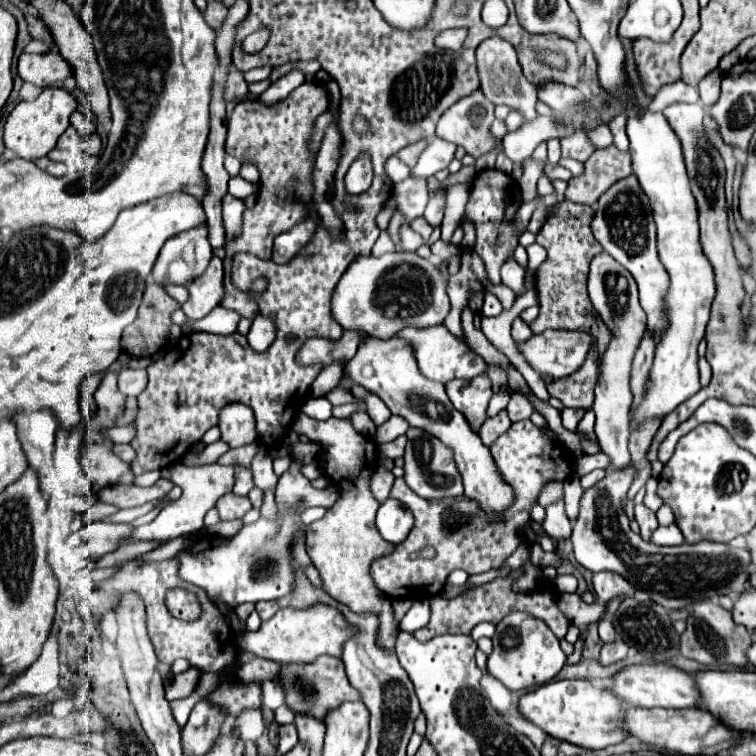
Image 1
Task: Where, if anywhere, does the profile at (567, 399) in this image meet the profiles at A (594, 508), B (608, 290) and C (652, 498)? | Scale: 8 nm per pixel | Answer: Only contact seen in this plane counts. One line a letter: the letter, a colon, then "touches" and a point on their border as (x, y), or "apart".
A: apart
B: touches (595, 385)
C: apart

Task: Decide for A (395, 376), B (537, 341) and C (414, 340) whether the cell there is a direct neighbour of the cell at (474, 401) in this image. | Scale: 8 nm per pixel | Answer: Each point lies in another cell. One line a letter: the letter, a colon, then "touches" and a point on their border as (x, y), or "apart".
A: touches (458, 410)
B: apart
C: touches (465, 378)

